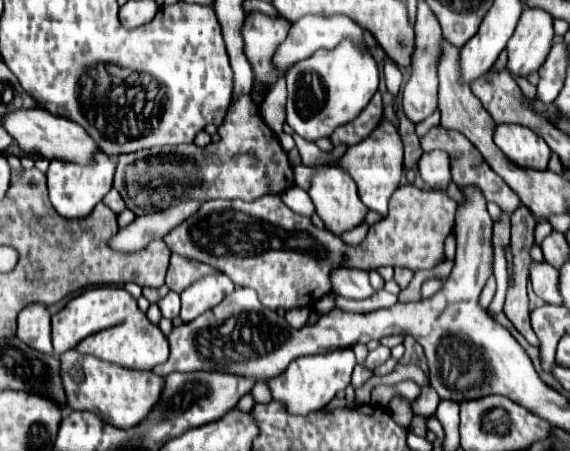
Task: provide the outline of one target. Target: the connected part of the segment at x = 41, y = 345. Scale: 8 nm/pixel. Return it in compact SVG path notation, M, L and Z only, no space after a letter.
M30 304L26 306L18 316L18 330L16 336L28 344L30 348L36 348L38 352L52 354L52 342L50 342L50 312L44 304Z

